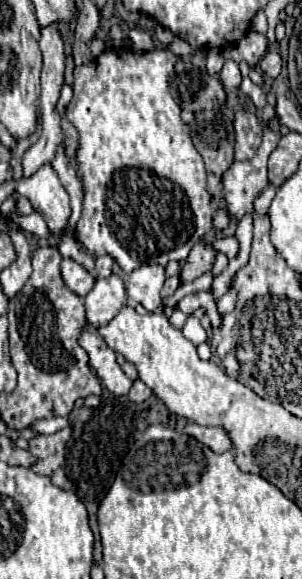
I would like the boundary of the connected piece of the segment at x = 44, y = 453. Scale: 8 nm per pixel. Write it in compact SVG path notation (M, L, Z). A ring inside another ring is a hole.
M66 426L60 432L54 432L50 436L34 436L30 440L30 452L38 458L38 462L32 466L36 474L46 474L50 476L58 466L62 466L64 456L66 456L66 444L72 436L74 428Z

